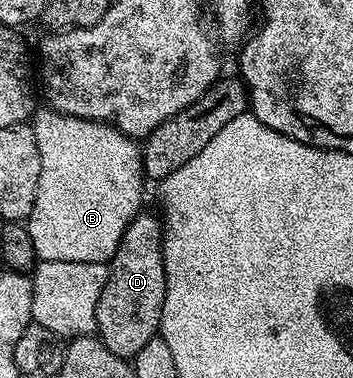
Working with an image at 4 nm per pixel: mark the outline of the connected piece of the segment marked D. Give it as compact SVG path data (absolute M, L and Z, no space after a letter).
M140 212L128 224L124 236L120 236L120 244L108 265L108 280L104 284L104 292L100 292L100 304L96 304L96 334L102 343L118 358L133 360L136 352L148 344L161 331L162 313L164 312L164 296L166 295L166 273L164 272L164 256L162 255L162 220L157 213Z

